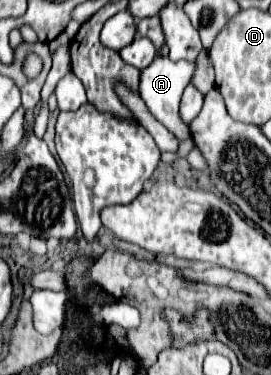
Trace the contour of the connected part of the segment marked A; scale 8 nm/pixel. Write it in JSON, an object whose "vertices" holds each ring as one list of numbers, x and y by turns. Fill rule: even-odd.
{"vertices":[[157,55,151,65,147,65,145,69,141,69,139,75,139,95,145,101,145,105,149,107,151,115,163,123,171,133,175,133,179,139,189,139,189,127,181,121,179,117,179,101,183,95,183,89,189,85,191,75,195,71,195,63,187,63,187,61,171,61,169,57]]}

